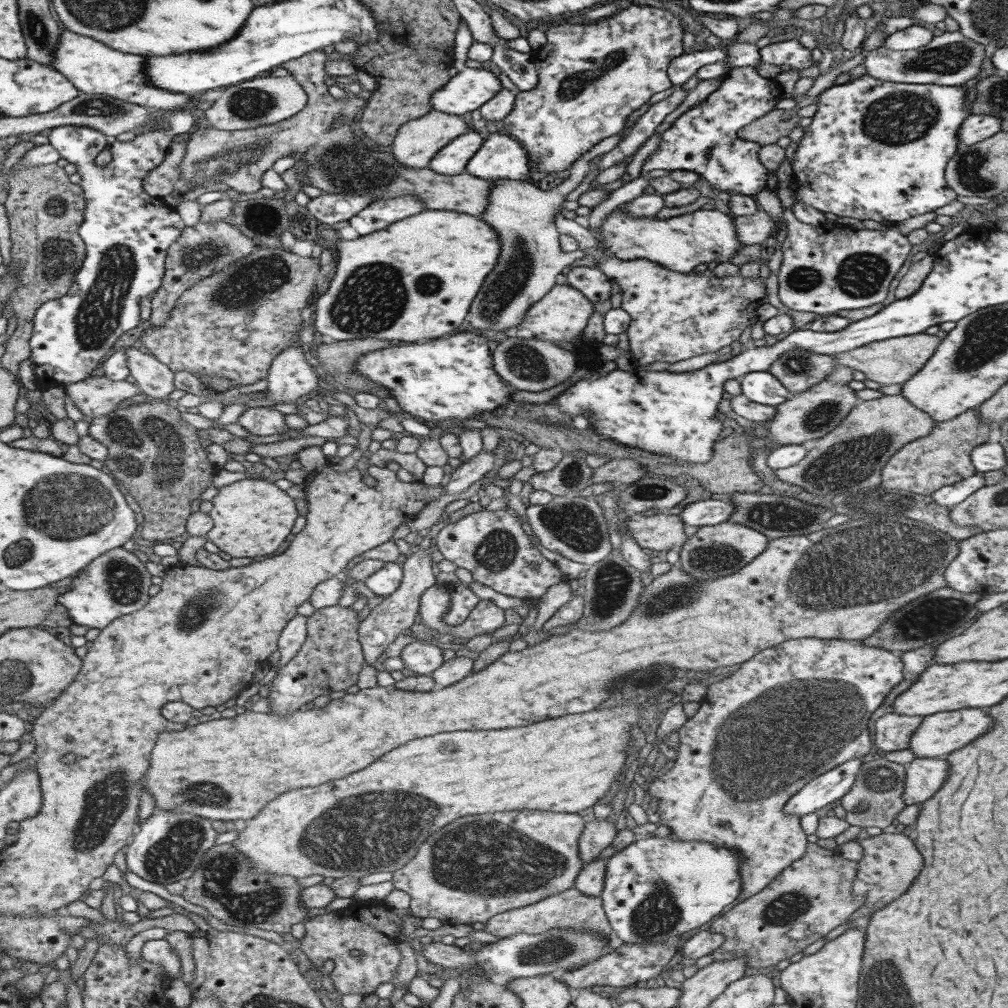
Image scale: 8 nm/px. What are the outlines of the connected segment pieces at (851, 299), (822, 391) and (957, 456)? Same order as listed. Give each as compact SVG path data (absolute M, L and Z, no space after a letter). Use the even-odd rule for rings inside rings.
M783 208L787 223L786 239L782 245L784 259L778 272L778 297L788 309L834 315L839 310L854 310L882 303L888 296L890 282L910 256L912 243L902 234L896 224L887 224L885 230L858 230L844 227L842 230L825 230L821 225L802 223L796 219L791 208Z
M842 366L830 373L822 382L808 388L807 392L796 392L783 404L776 407L776 414L772 420L766 423L766 438L776 444L811 444L817 439L826 436L850 414L852 408L856 407L860 400L856 397L856 391L850 387L854 380L852 369Z
M970 408L950 420L937 423L930 434L916 438L896 450L881 470L881 485L886 489L898 488L914 494L931 495L942 486L974 476L978 470L970 459L971 452L976 446L988 442L988 438L990 424L980 419L978 408Z

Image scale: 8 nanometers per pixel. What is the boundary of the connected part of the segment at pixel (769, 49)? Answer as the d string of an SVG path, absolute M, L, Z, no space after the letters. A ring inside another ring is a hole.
M797 39L770 43L759 49L762 63L788 64L790 68L798 71L812 66L812 52L805 48Z

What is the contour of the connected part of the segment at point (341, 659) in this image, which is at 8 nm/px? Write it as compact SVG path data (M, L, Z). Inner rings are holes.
M338 604L320 608L316 610L312 616L307 618L307 638L301 650L296 654L295 658L282 667L277 672L278 688L271 688L268 702L271 706L271 712L276 715L288 715L294 713L296 709L305 708L308 702L312 702L317 696L329 694L333 691L346 691L349 687L357 684L360 670L365 664L363 649L359 643L359 624L357 618L358 613L351 608L343 608ZM296 690L302 692L302 696L296 696Z

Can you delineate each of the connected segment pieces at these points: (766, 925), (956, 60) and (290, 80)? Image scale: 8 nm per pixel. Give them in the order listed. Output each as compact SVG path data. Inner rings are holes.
M808 843L804 856L785 868L765 889L744 899L711 923L708 930L726 937L721 948L712 952L713 960L746 956L748 967L768 968L802 952L809 944L847 922L866 904L864 895L852 893L856 874L858 861L844 858L838 849L828 850L817 843ZM801 927L804 934L790 936L790 930Z
M946 31L935 36L922 48L916 50L888 50L880 46L870 52L864 51L864 66L867 74L884 82L904 84L939 84L960 86L972 78L980 76L986 54L994 52L998 47L990 47L978 41L967 39L960 31Z
M268 75L258 76L252 80L242 81L238 84L226 86L225 90L219 91L218 96L212 106L204 111L205 125L222 131L250 130L259 127L268 127L272 124L285 121L290 116L298 114L307 103L306 91L298 84L293 76L272 77Z

